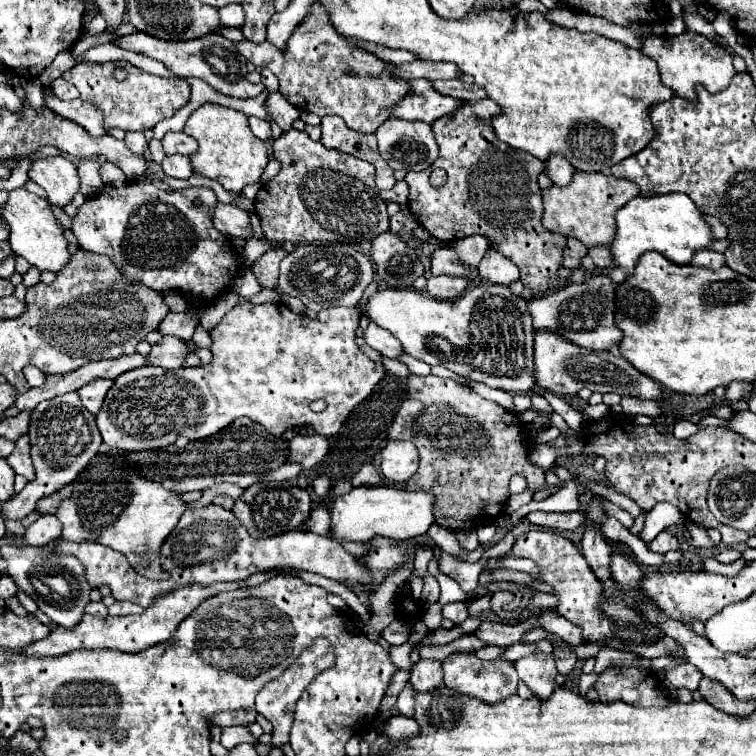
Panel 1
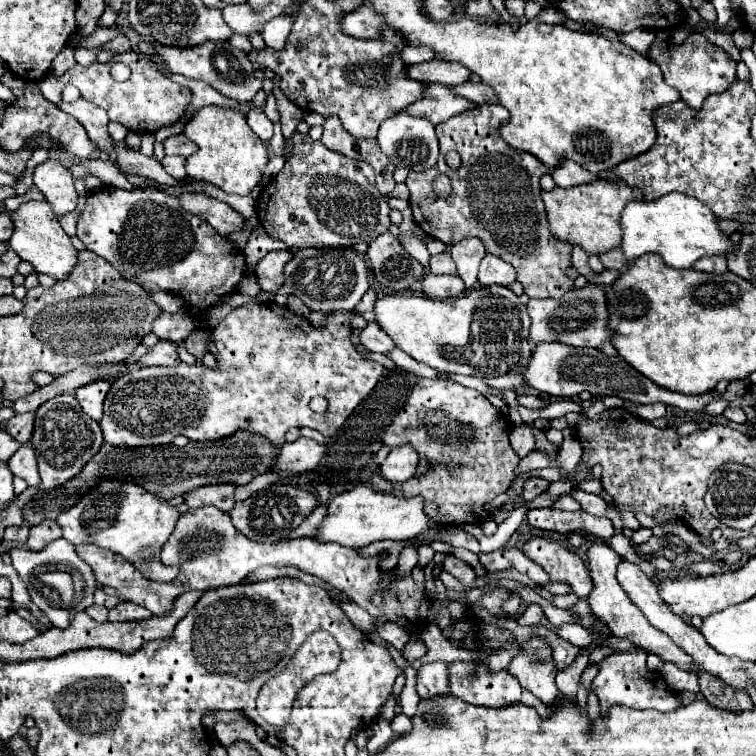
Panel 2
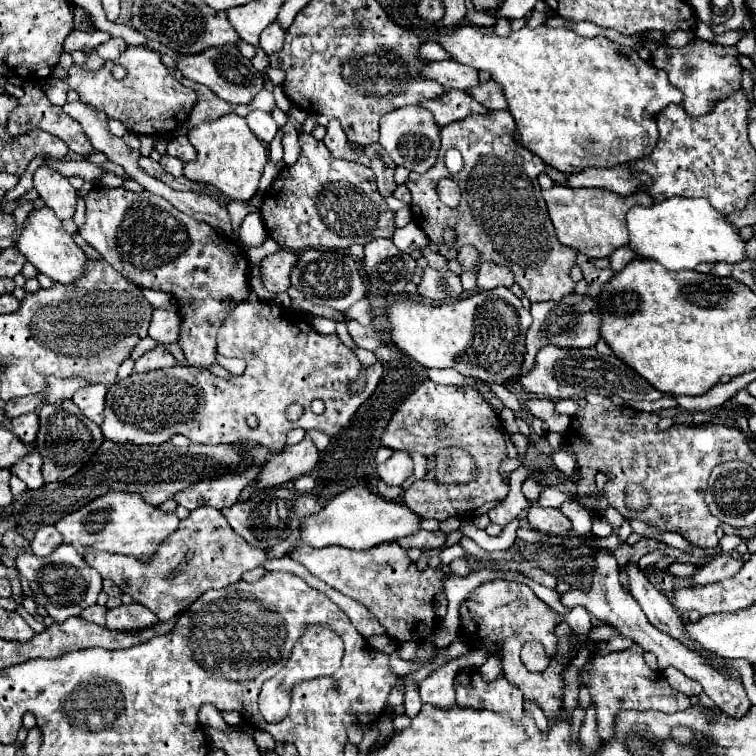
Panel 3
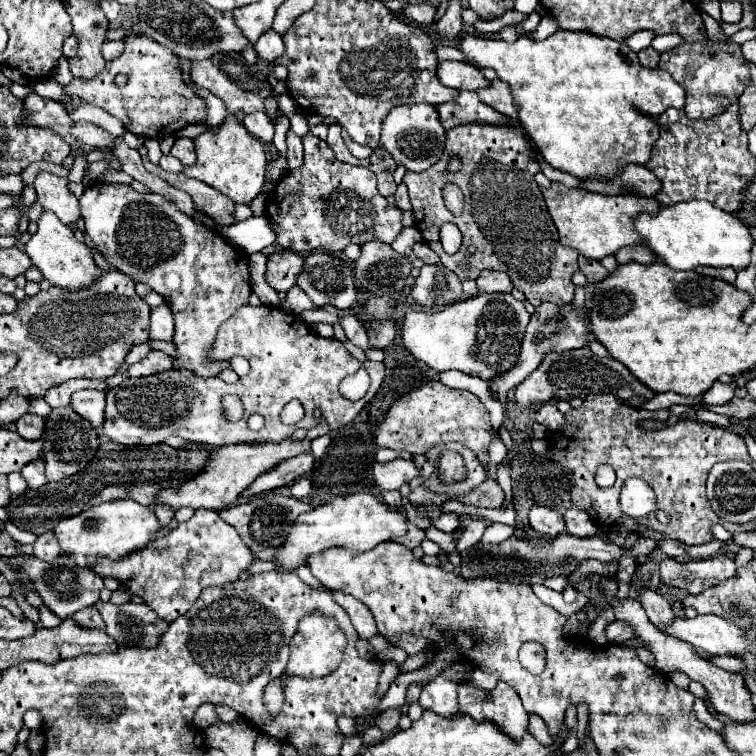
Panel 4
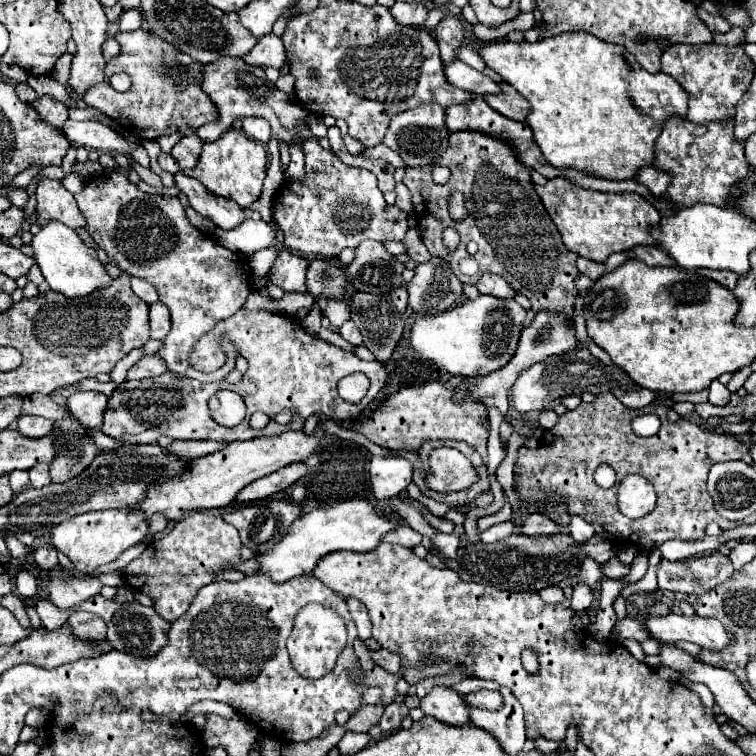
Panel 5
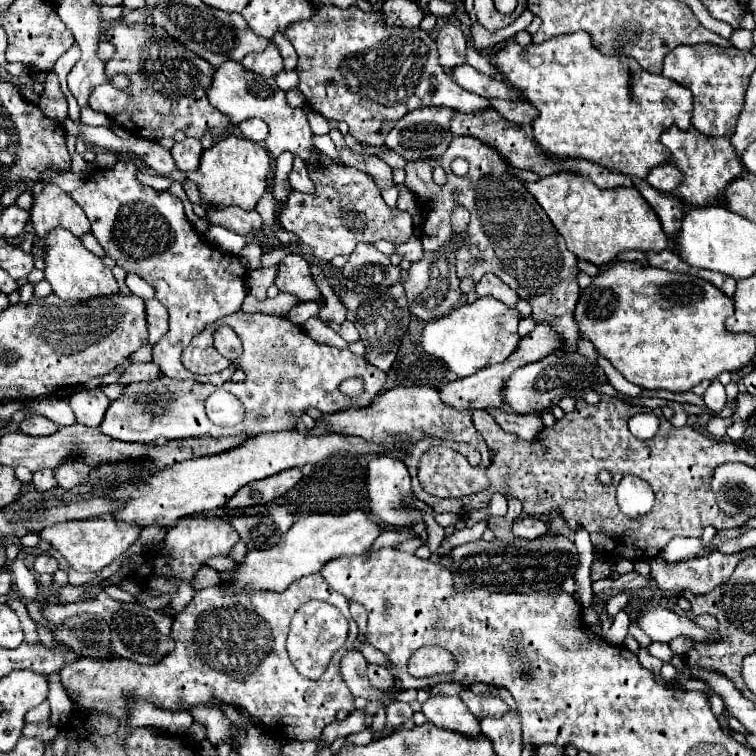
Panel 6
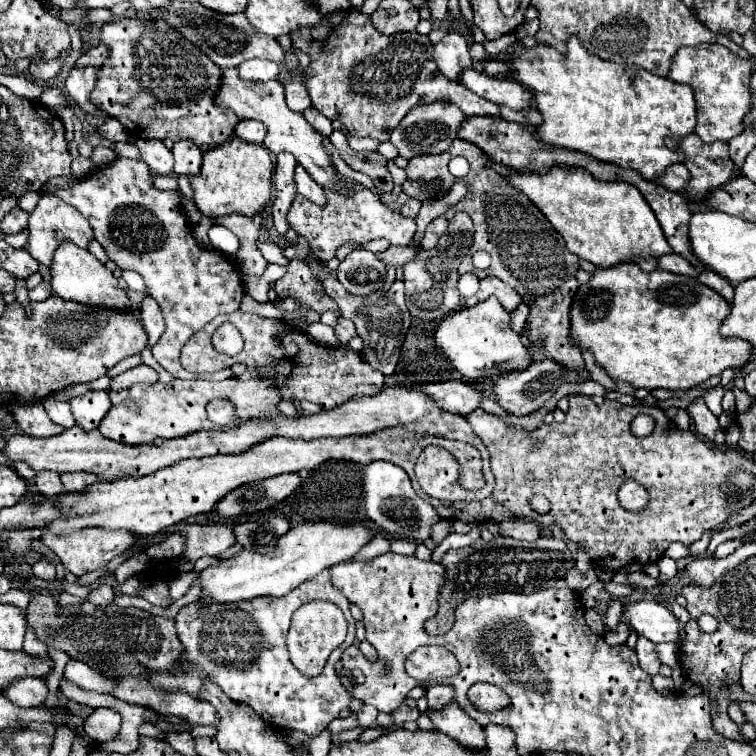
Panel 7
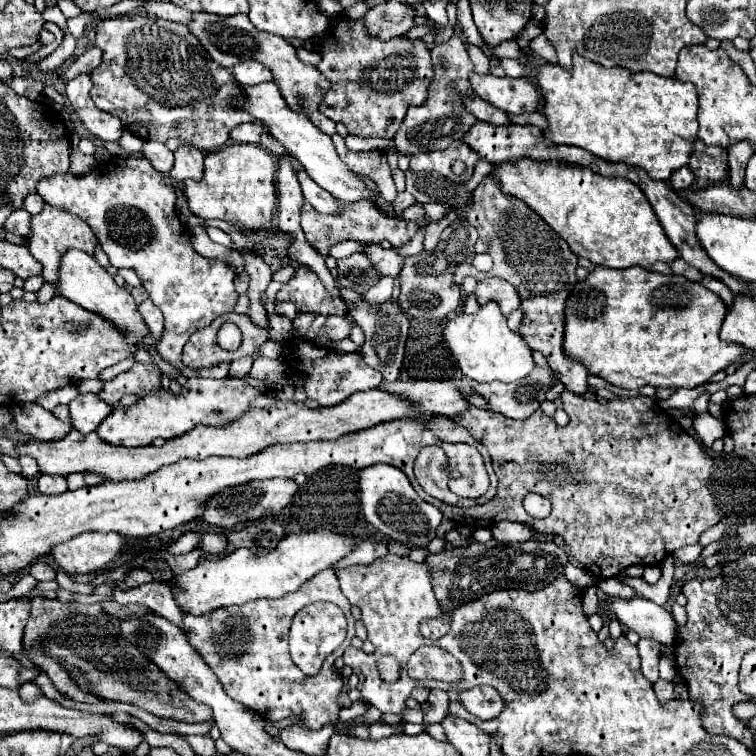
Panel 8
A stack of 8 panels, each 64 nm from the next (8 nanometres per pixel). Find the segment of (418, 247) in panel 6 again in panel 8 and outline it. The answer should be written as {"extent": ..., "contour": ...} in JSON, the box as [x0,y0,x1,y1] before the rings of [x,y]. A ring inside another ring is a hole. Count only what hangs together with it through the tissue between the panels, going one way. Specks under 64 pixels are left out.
{"extent":[366,244,404,276],"contour":[[[372,244],[368,250],[366,250],[372,266],[380,272],[380,276],[384,274],[392,274],[392,276],[398,276],[402,266],[404,266],[404,256],[396,250],[396,248],[390,248],[390,250],[384,250],[376,244]]]}

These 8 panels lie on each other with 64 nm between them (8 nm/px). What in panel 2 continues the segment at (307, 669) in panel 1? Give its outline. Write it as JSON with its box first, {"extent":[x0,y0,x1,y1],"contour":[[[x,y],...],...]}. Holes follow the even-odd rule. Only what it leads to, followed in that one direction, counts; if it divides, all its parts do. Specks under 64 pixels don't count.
{"extent":[256,632,340,728],"contour":[[[314,632],[302,646],[300,650],[296,650],[296,654],[292,656],[292,660],[288,662],[286,670],[280,672],[278,676],[270,678],[258,698],[256,698],[256,708],[258,708],[258,714],[268,722],[268,724],[274,724],[276,728],[282,728],[284,722],[288,722],[288,714],[292,712],[292,702],[296,700],[296,694],[310,682],[314,680],[316,676],[320,674],[328,674],[328,672],[334,672],[338,668],[338,662],[340,662],[340,646],[338,642],[328,634],[328,632]]]}

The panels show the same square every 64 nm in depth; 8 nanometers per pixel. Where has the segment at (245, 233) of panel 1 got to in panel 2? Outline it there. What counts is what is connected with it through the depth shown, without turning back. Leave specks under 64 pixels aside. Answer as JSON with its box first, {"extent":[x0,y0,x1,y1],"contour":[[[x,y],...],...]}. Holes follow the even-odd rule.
{"extent":[180,194,246,236],"contour":[[[182,194],[180,200],[182,200],[184,210],[202,216],[222,236],[228,236],[234,230],[244,228],[246,218],[238,210],[234,210],[232,206],[228,206],[228,204],[220,202],[220,200],[206,198],[204,194],[194,194],[194,196]]]}

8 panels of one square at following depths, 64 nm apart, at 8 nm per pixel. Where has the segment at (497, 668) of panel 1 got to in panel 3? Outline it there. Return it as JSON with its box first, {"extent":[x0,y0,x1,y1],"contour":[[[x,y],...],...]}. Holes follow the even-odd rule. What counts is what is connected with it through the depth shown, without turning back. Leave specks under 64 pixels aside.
{"extent":[454,670,524,720],"contour":[[[460,670],[454,682],[456,704],[468,708],[484,708],[520,720],[524,712],[524,698],[518,686],[512,686],[504,676],[488,682],[478,670]]]}

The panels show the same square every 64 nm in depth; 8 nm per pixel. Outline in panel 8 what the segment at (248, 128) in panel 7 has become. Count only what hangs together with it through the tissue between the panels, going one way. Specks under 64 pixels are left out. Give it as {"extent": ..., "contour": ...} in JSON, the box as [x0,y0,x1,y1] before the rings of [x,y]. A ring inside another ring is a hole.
{"extent":[230,122,262,144],"contour":[[[256,122],[240,124],[240,126],[236,126],[236,128],[230,132],[230,138],[232,138],[234,142],[242,142],[242,144],[260,144],[262,126],[256,124]]]}

